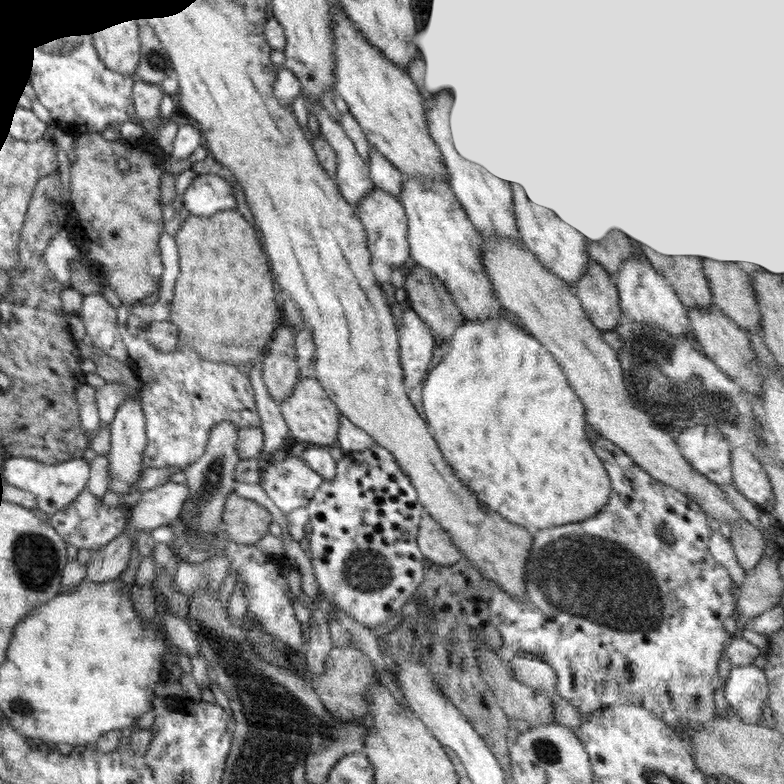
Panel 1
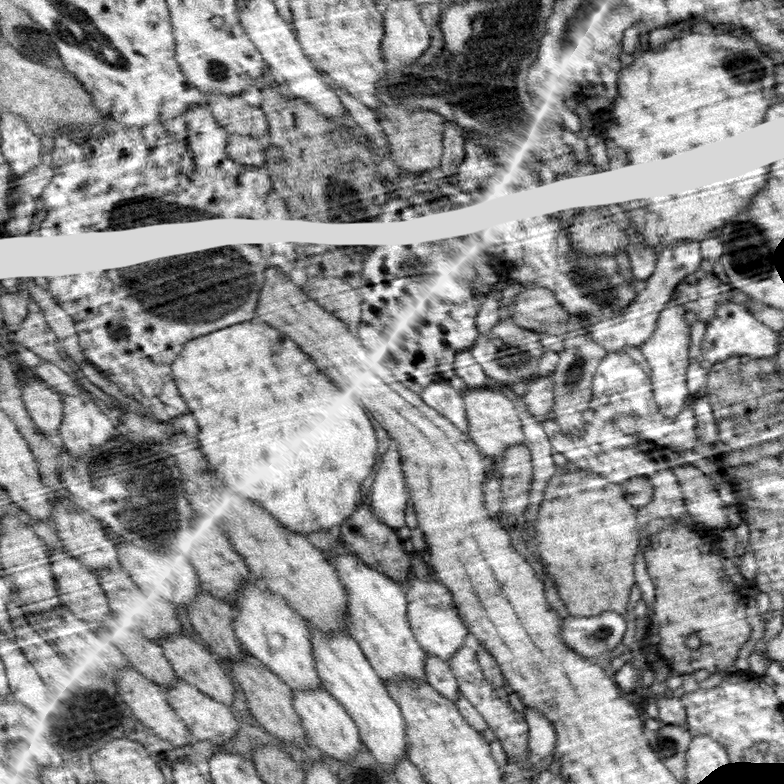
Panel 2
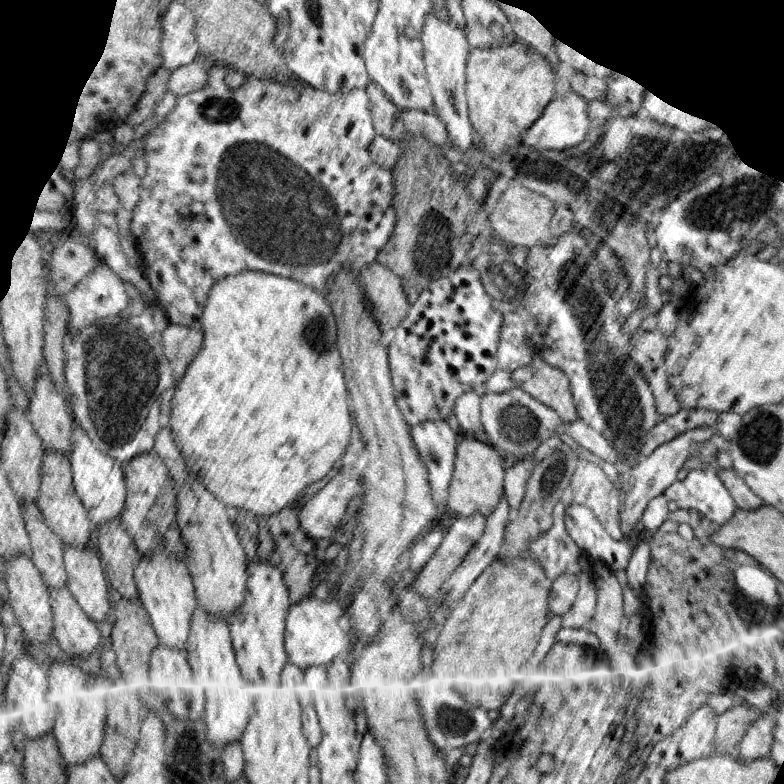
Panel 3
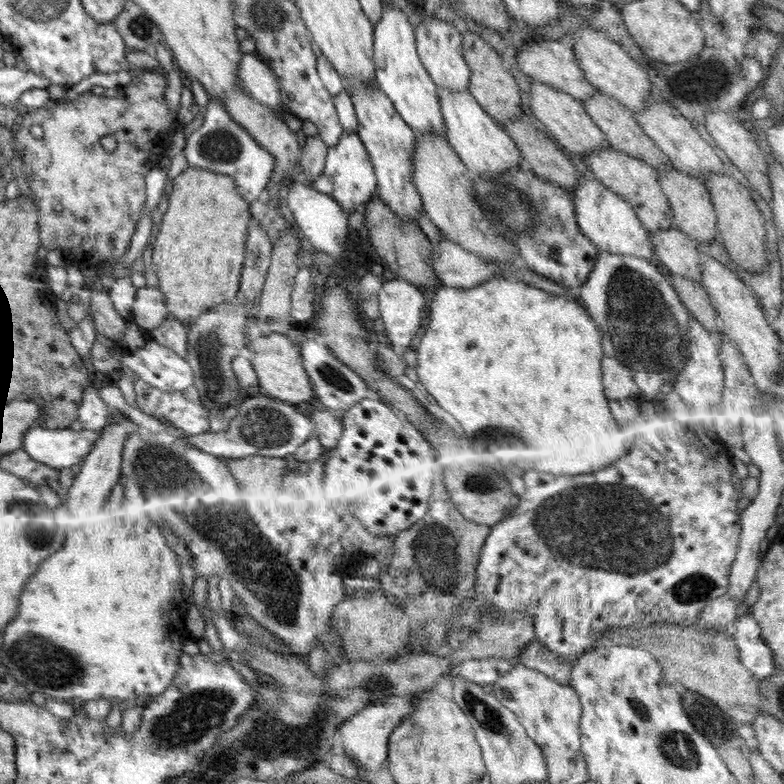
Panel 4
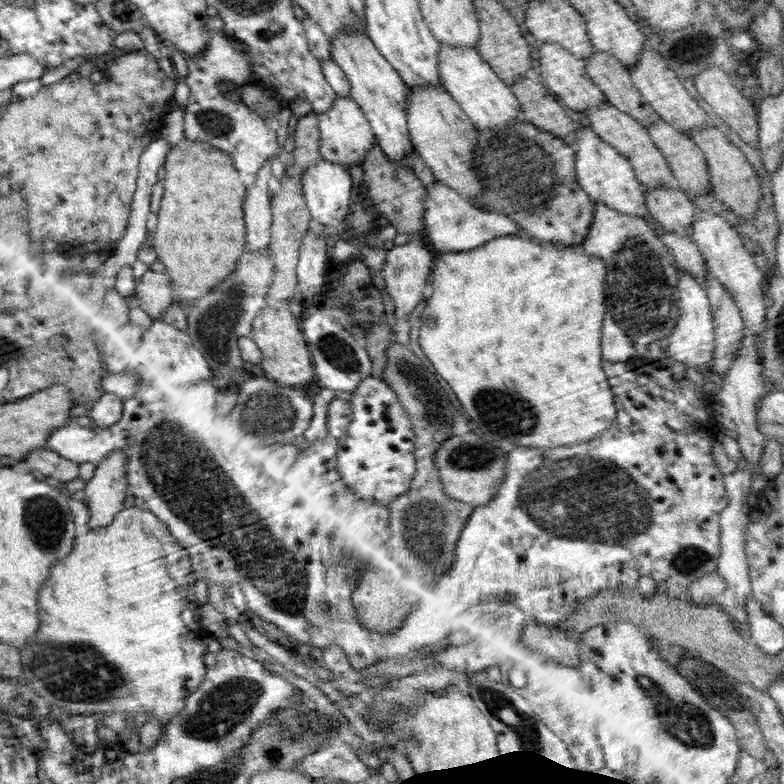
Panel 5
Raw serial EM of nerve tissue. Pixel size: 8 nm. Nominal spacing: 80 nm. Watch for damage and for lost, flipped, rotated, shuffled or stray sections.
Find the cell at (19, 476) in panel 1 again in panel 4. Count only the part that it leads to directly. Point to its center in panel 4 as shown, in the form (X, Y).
(60, 449)

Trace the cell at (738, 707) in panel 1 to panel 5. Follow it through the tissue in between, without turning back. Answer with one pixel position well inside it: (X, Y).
(768, 635)

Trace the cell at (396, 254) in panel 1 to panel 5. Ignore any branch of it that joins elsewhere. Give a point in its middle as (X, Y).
(346, 135)

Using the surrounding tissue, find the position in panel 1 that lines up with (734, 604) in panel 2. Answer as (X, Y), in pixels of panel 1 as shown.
(79, 207)

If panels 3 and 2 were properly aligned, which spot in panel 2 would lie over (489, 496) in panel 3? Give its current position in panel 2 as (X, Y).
(517, 433)

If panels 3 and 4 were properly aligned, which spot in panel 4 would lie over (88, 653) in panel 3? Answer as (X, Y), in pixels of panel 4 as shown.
(535, 57)

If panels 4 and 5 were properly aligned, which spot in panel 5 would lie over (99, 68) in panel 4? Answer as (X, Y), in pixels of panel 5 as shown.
(84, 55)

